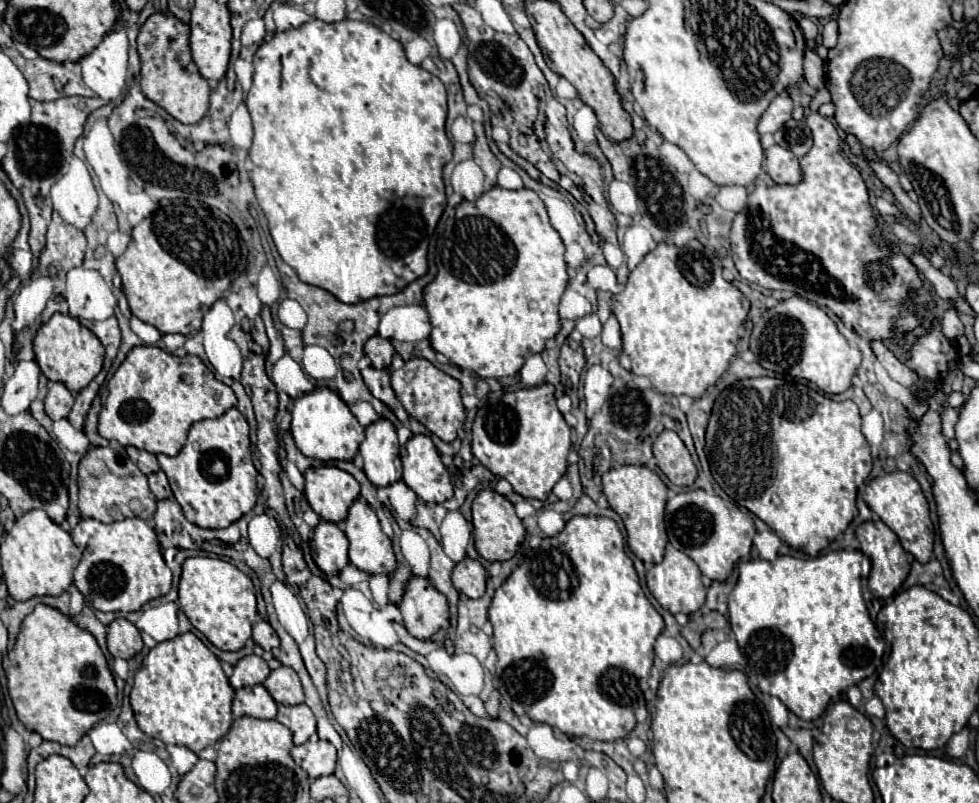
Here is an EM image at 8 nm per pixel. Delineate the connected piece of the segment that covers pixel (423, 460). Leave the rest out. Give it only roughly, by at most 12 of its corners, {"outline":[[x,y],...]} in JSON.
{"outline":[[429,436],[405,444],[403,480],[427,504],[453,498]]}

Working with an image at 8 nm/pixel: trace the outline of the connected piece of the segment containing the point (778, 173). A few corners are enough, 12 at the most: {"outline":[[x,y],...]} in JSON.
{"outline":[[771,146],[765,170],[777,184],[799,184],[803,172],[791,150]]}

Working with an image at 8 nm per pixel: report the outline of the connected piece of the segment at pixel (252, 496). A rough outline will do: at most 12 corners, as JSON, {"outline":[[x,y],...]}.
{"outline":[[245,416],[195,422],[157,454],[185,518],[227,528],[255,506]]}

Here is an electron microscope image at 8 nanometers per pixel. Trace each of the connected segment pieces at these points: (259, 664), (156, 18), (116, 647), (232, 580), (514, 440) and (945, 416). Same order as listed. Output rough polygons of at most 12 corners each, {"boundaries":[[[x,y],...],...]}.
{"boundaries":[[[255,654],[233,666],[235,690],[257,686],[269,676],[267,662]],[[151,14],[139,28],[143,94],[183,124],[209,110],[189,26]],[[125,618],[109,624],[107,648],[129,660],[141,652],[141,634]],[[219,558],[183,562],[179,606],[221,650],[257,622],[251,578]],[[553,386],[487,398],[473,456],[517,494],[547,500],[571,428]],[[941,408],[943,436],[955,436],[955,422],[959,412],[953,408]]]}

